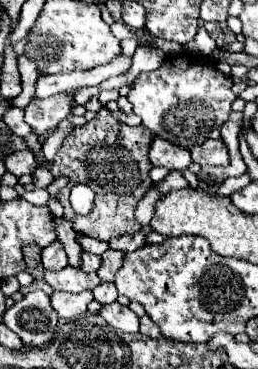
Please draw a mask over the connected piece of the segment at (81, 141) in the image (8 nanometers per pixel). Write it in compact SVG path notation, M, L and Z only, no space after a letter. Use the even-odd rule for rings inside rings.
M100 107L98 115L92 121L72 129L72 133L62 141L62 147L58 149L50 165L50 173L54 177L66 175L70 179L68 183L70 187L76 183L84 183L96 193L94 209L86 217L76 215L74 209L70 207L68 203L70 189L62 189L58 193L58 201L64 207L64 219L72 223L74 231L80 231L98 241L108 241L110 237L116 235L140 231L140 225L134 221L134 211L136 203L152 187L150 179L152 163L148 159L150 143L152 143L152 133L148 129L130 127L118 121L108 107Z

